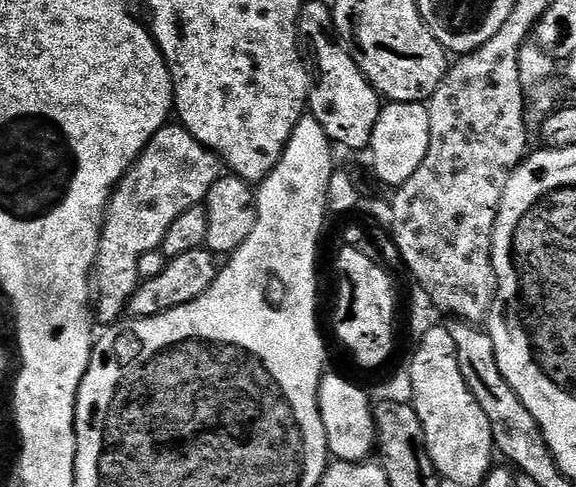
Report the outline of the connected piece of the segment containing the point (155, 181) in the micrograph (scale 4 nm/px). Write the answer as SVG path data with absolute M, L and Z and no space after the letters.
M170 122L159 129L129 172L113 190L95 265L95 320L98 325L118 323L126 315L129 299L142 278L139 258L160 249L171 222L187 210L204 205L205 195L223 175L215 153L204 148L180 123Z

